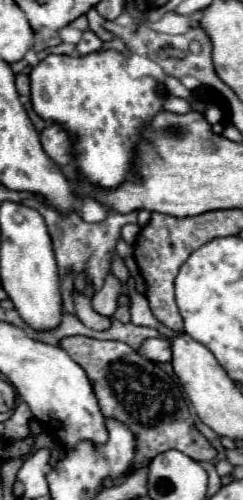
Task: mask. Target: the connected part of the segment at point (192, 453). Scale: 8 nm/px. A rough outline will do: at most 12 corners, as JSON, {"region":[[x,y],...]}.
{"region":[[66,337],[104,417],[136,435],[130,471],[178,449],[212,461],[182,385],[122,341]]}

